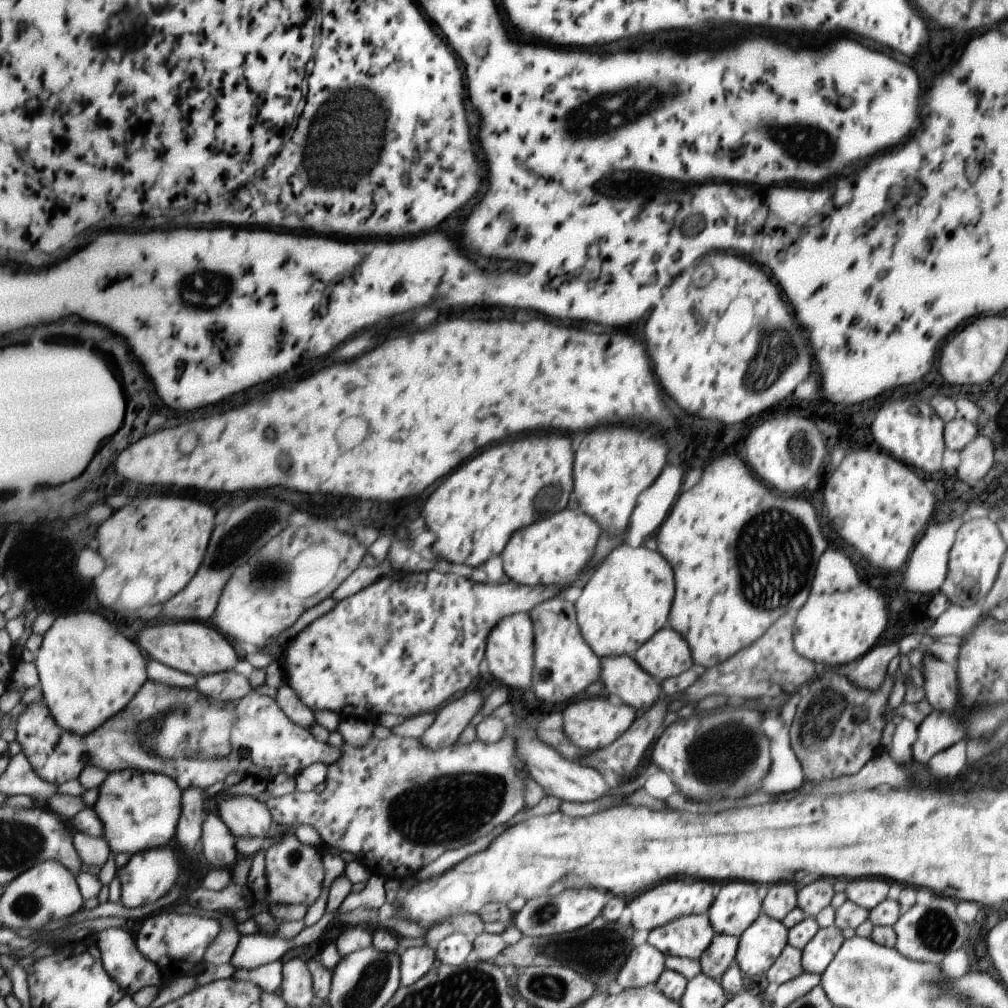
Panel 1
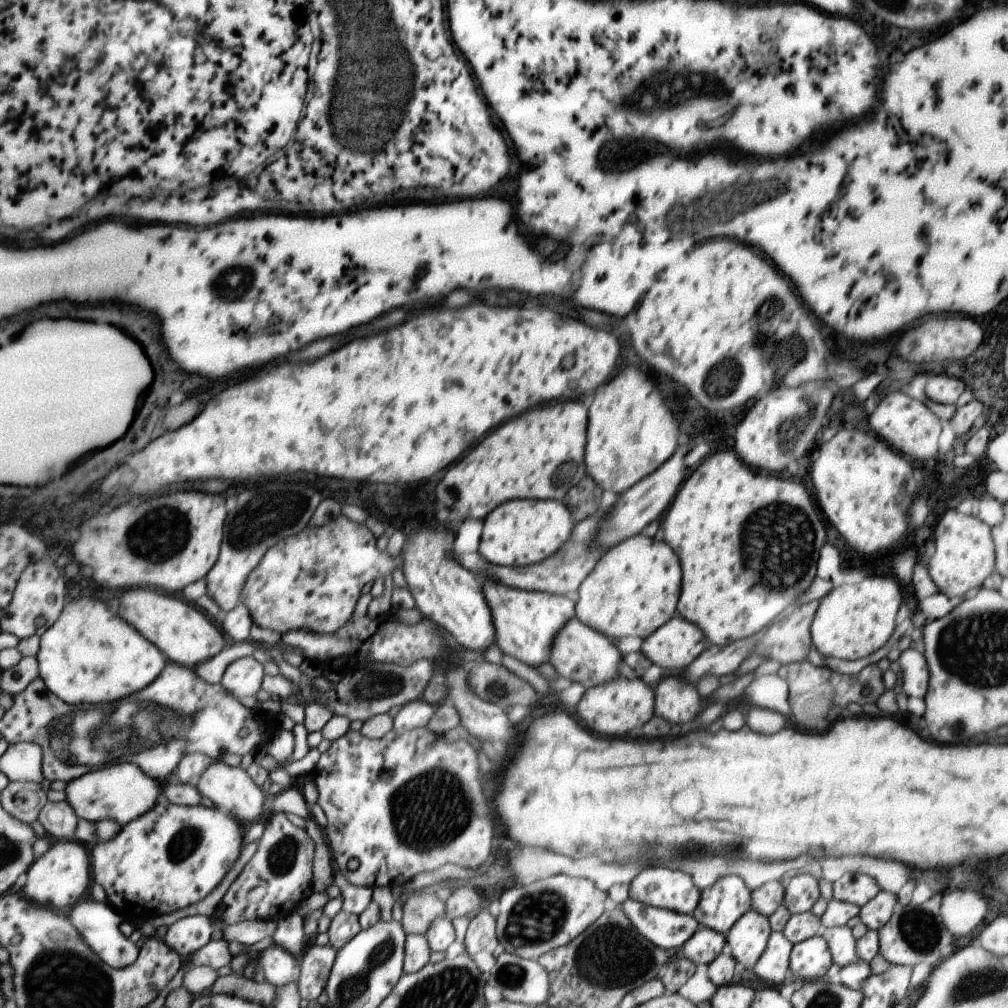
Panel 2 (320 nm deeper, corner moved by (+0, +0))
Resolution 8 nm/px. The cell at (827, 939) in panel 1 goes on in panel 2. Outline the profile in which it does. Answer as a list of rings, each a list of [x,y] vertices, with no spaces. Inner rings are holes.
[[[820,933],[792,945],[788,956],[789,972],[803,982],[823,978],[831,964],[829,949]]]

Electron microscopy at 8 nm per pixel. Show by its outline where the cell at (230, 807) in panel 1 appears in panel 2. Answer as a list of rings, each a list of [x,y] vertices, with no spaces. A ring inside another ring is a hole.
[[[220,759],[215,760],[203,772],[197,788],[203,796],[208,797],[212,801],[213,805],[241,822],[247,822],[249,825],[253,824],[263,815],[263,804],[265,804],[266,800],[270,799],[267,793],[253,782],[253,778],[245,772],[245,769],[243,770],[239,766],[229,766],[229,764],[225,764]]]

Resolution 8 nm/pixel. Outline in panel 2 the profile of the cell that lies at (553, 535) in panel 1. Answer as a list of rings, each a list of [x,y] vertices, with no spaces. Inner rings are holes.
[[[515,500],[503,502],[491,518],[483,518],[478,554],[491,564],[522,567],[539,564],[553,554],[569,538],[573,522],[561,501]]]

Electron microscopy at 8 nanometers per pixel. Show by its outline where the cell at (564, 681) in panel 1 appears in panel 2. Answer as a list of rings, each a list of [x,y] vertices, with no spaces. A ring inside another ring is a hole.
[[[483,578],[481,588],[487,590],[491,614],[495,614],[495,626],[499,626],[499,638],[494,638],[494,642],[502,654],[516,658],[533,668],[539,663],[549,663],[557,634],[577,615],[573,601],[564,595],[514,589],[491,582],[488,578]]]

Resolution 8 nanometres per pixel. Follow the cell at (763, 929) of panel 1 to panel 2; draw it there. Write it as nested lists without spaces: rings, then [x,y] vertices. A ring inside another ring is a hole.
[[[750,910],[742,914],[725,934],[725,950],[736,962],[749,968],[765,952],[771,932],[773,930],[770,928],[769,918],[758,911]]]

